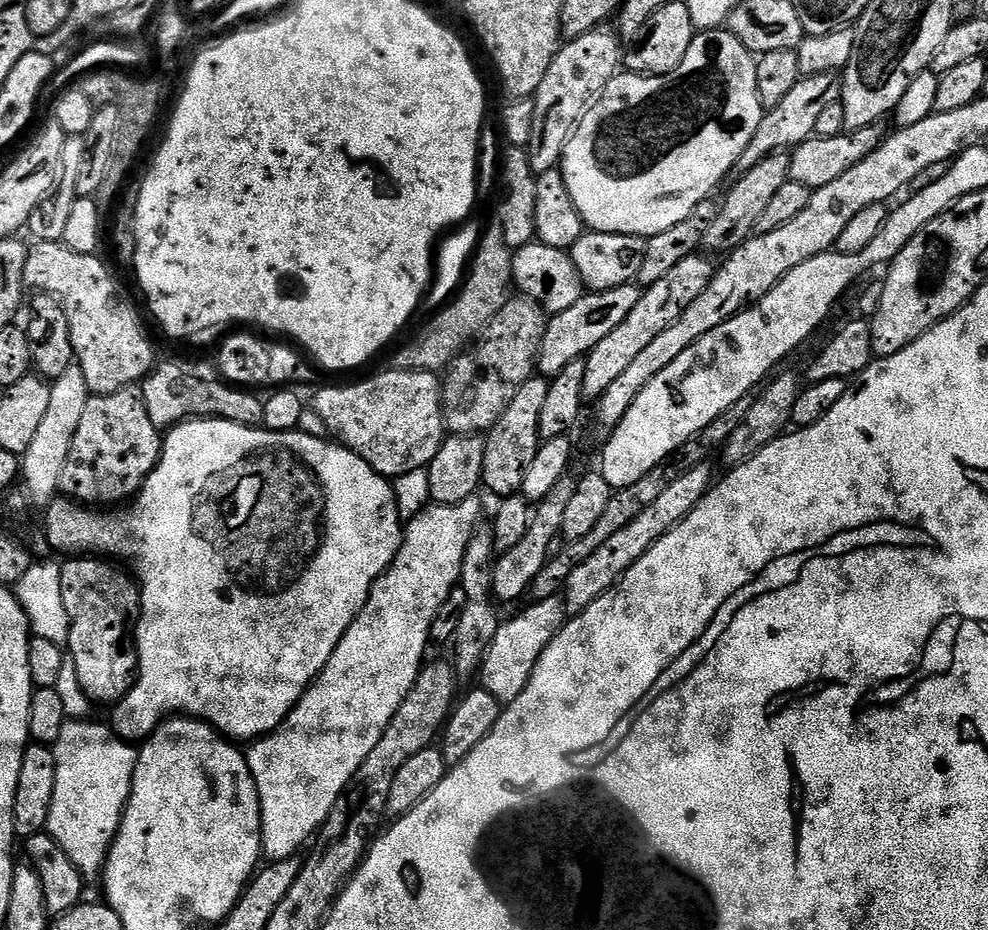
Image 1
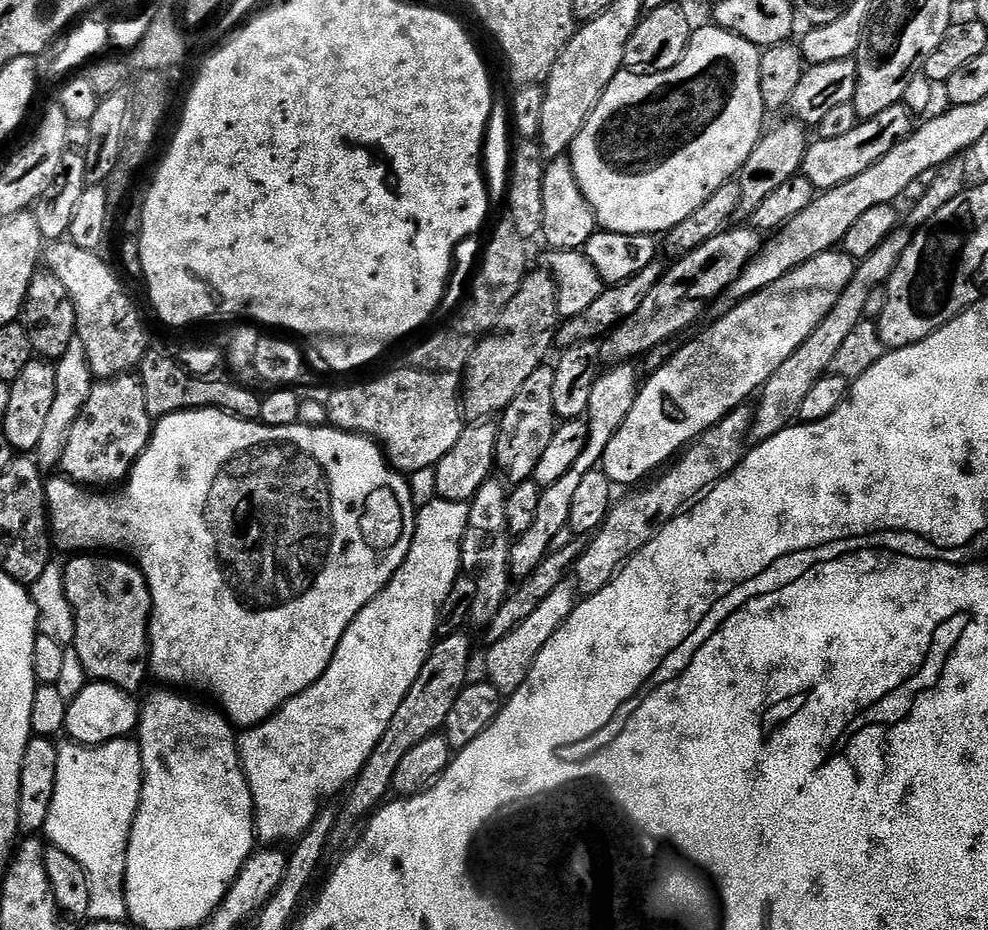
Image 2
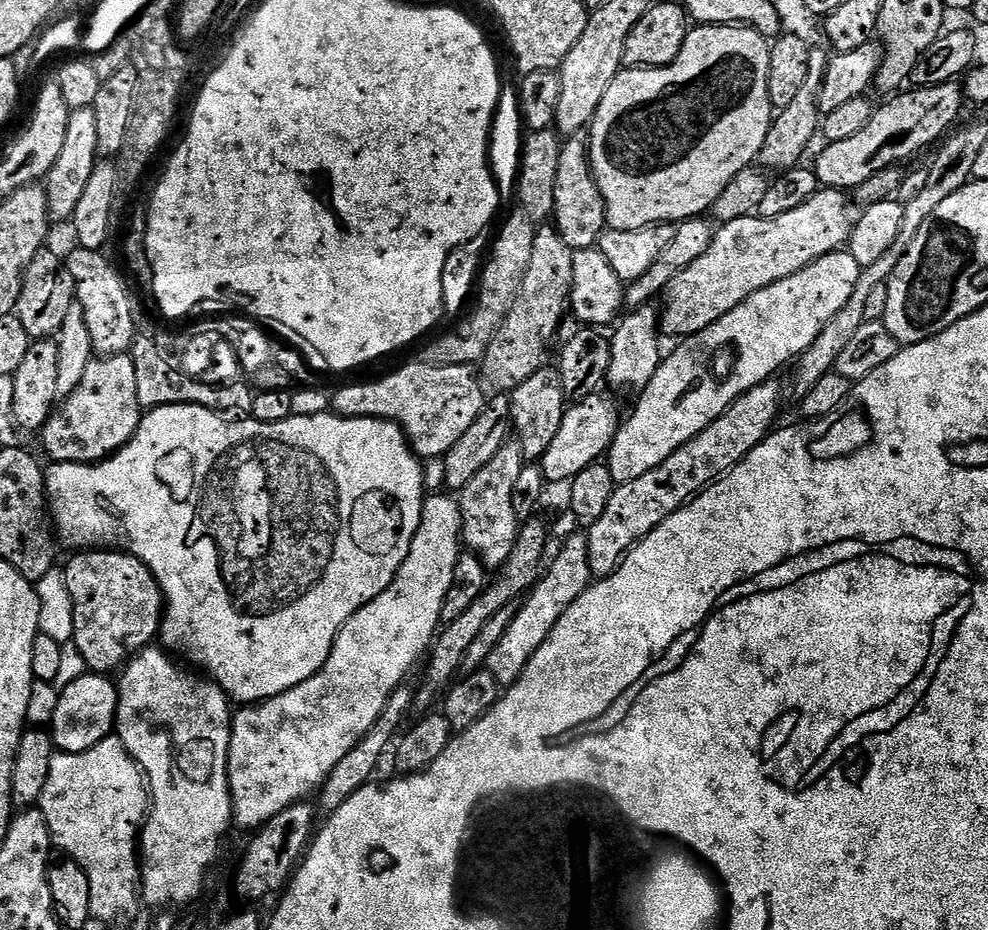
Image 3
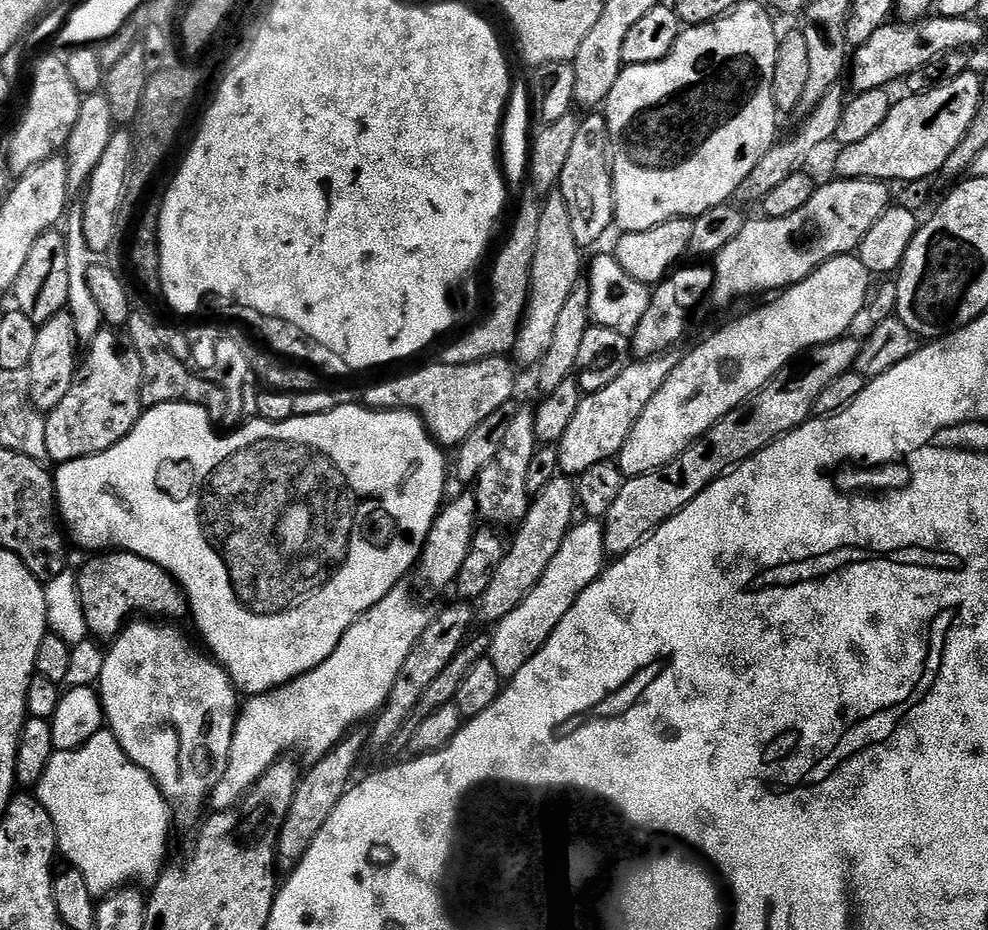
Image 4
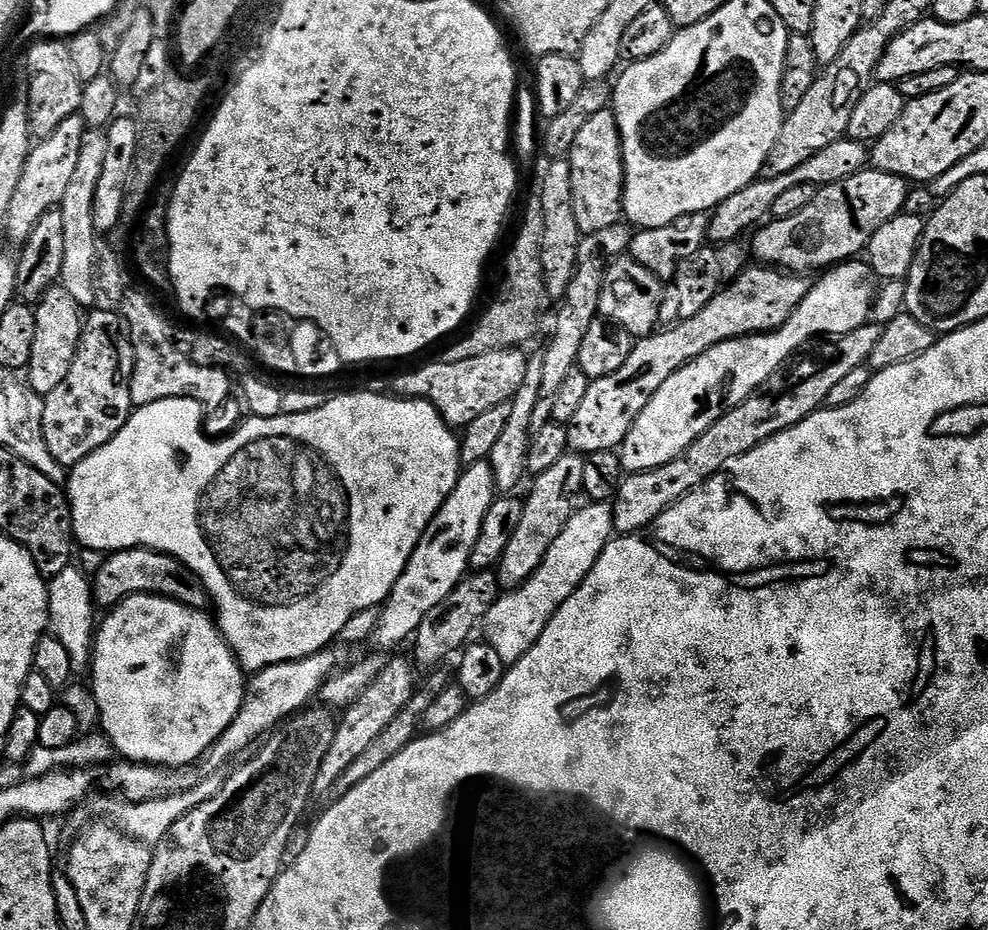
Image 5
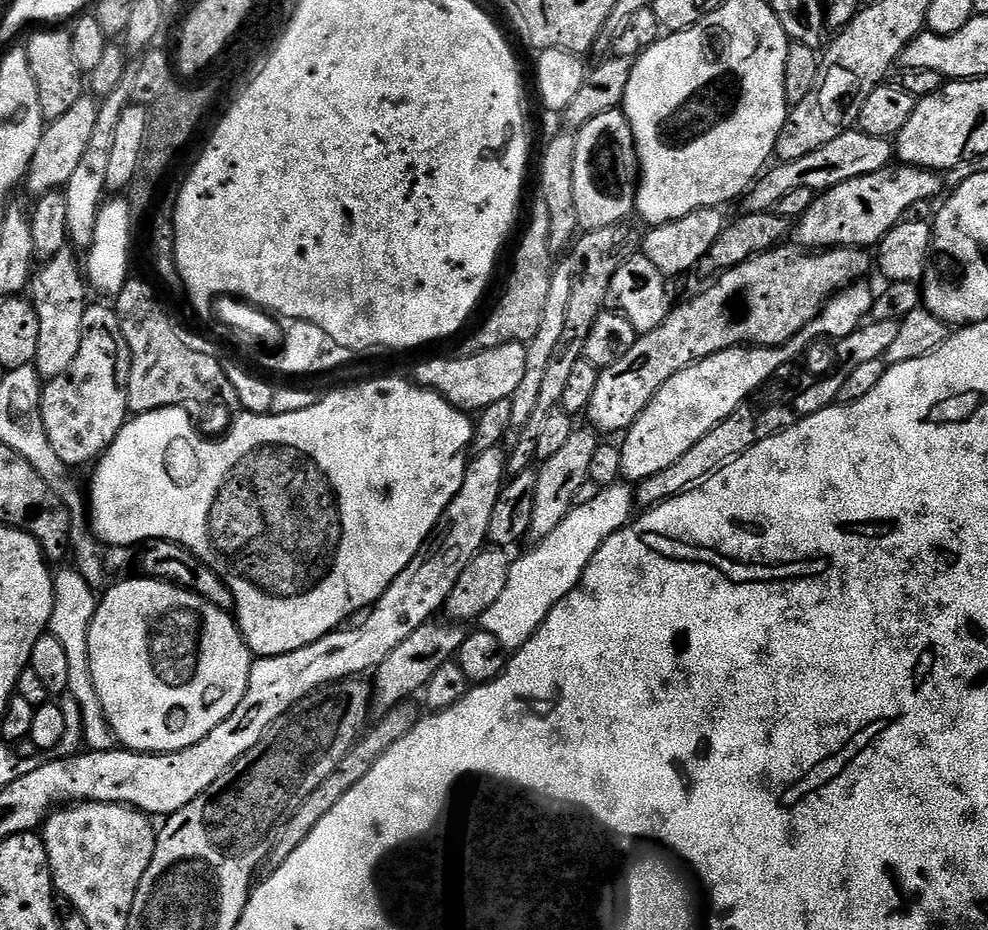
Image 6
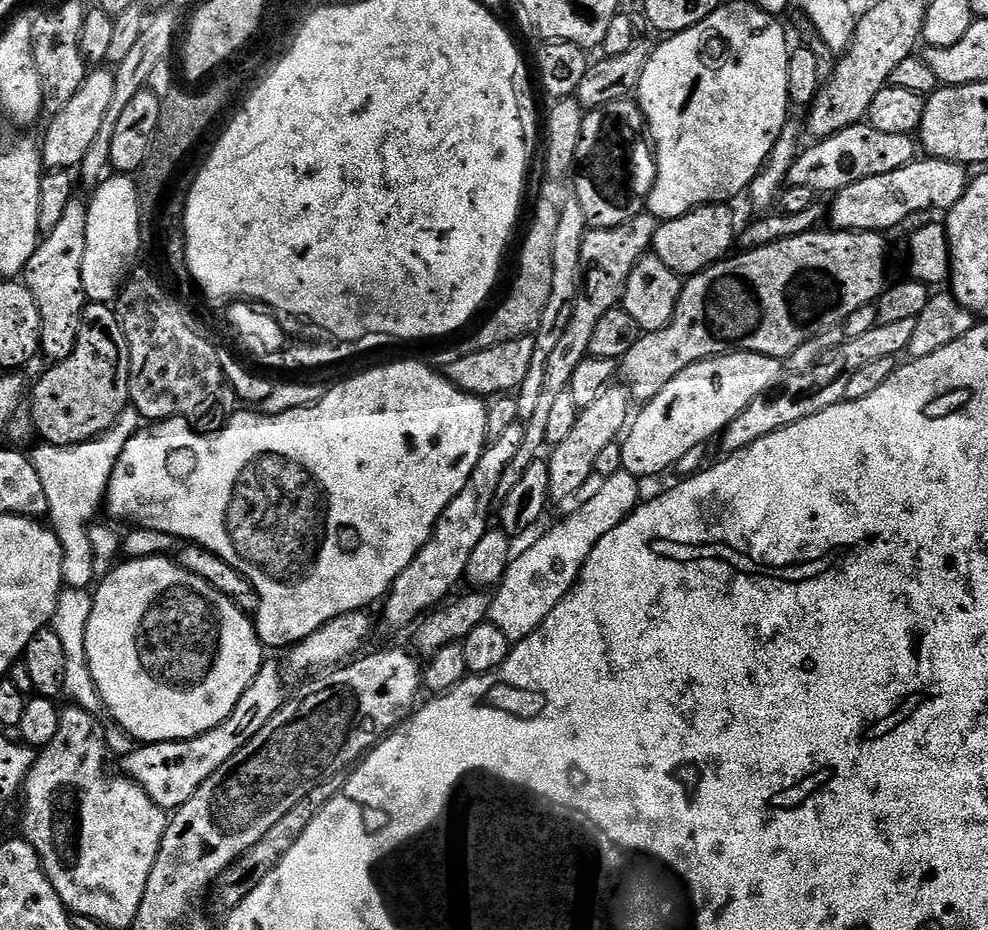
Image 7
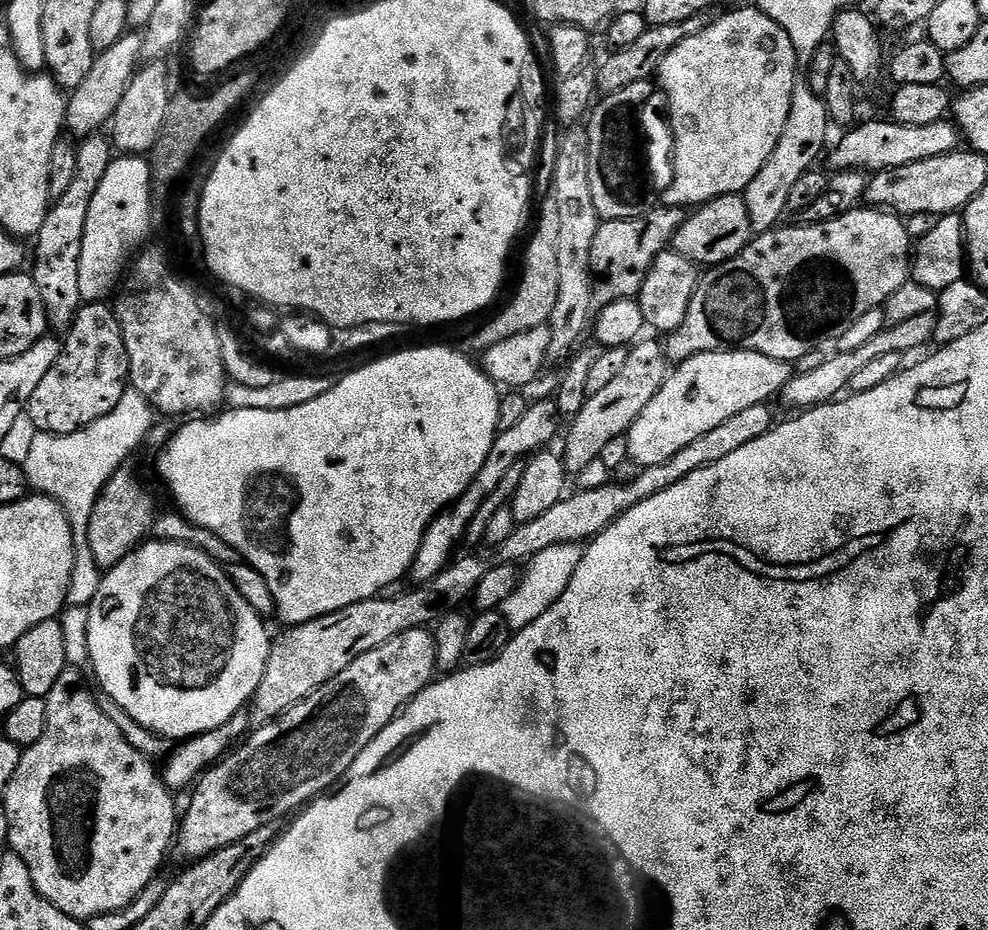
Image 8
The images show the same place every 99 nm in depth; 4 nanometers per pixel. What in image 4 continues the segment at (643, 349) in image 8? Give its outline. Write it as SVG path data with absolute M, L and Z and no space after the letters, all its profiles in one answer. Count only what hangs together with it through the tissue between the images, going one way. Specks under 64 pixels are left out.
M558 474L541 492L535 493L531 497L528 505L528 512L522 517L519 524L515 525L516 532L507 541L502 562L498 562L498 567L494 569L493 576L490 577L490 586L480 595L479 600L474 604L474 616L477 621L495 626L506 616L534 586L538 586L538 578L546 574L546 566L550 566L550 561L554 554L558 554L558 546L562 546L562 538L566 538L569 528L574 523L577 515L578 505L576 502L576 486L569 477Z

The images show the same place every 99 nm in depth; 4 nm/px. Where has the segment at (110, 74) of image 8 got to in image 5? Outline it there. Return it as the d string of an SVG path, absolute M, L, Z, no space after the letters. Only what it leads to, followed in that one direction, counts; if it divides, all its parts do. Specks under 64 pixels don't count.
M77 114L66 118L66 122L62 122L54 134L33 143L32 152L26 158L26 170L22 170L18 190L14 190L14 199L10 202L10 215L6 218L8 240L27 240L30 234L34 234L34 226L38 226L42 214L53 211L62 202L62 194L66 194L68 183L74 174L74 165L82 150L85 131L84 119Z

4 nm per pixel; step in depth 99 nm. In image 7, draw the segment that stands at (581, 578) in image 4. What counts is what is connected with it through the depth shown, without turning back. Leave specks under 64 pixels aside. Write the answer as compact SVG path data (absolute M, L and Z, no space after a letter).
M626 471L613 476L603 477L600 489L585 502L581 508L576 508L561 524L556 524L545 536L540 536L524 553L513 555L512 561L499 584L491 593L492 605L488 611L488 620L506 638L513 642L525 640L562 602L562 598L576 584L580 571L584 568L586 558L641 503L641 481Z

